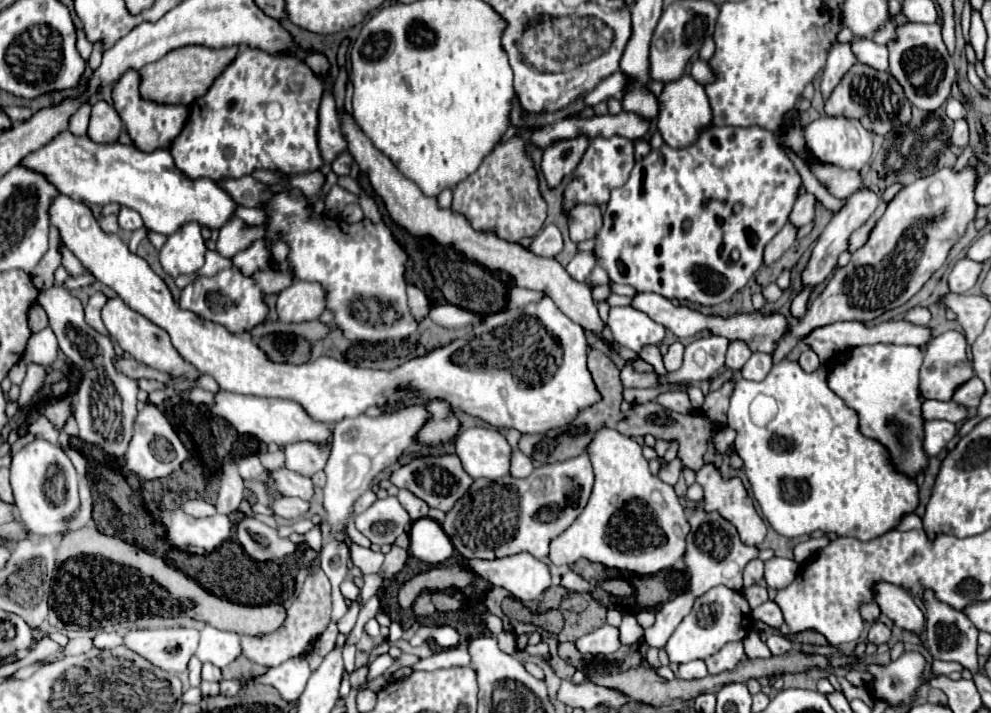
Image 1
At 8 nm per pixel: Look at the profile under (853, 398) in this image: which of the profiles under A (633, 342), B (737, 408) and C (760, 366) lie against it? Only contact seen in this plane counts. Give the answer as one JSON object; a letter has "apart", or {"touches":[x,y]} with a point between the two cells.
{"A":"apart","B":{"touches":[861,432]},"C":"apart"}

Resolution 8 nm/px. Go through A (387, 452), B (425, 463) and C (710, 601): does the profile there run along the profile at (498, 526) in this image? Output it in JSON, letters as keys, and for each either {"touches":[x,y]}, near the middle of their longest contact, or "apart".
{"A":"apart","B":{"touches":[460,497]},"C":"apart"}

